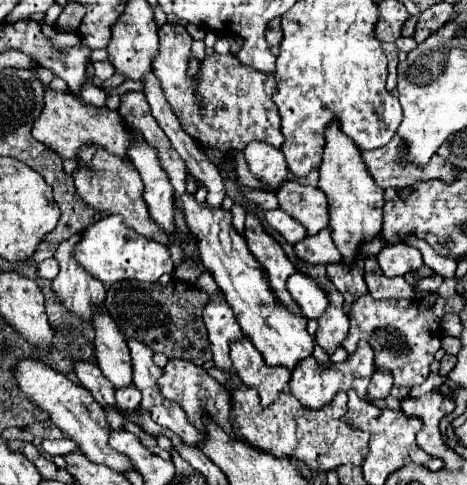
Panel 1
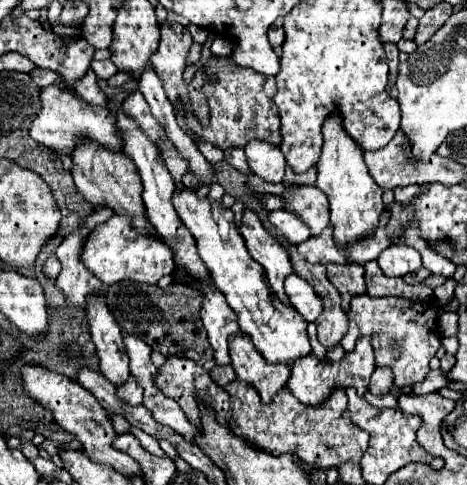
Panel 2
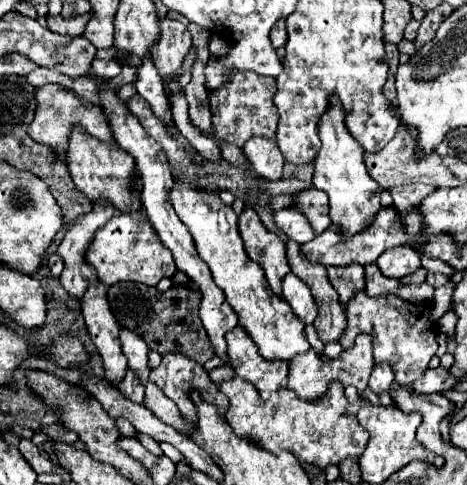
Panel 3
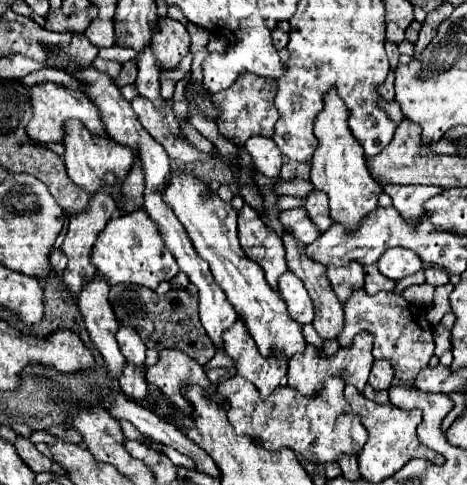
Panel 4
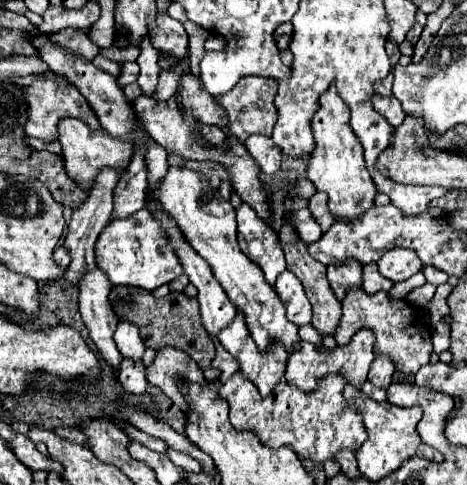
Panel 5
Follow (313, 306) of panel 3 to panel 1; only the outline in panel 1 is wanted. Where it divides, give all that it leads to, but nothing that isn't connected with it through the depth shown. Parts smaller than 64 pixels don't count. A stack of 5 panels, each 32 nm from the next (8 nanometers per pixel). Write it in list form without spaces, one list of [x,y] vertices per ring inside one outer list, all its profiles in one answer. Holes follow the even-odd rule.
[[[296,272],[288,278],[288,292],[296,298],[306,318],[320,318],[330,302],[328,292],[324,292],[318,280],[304,272]]]

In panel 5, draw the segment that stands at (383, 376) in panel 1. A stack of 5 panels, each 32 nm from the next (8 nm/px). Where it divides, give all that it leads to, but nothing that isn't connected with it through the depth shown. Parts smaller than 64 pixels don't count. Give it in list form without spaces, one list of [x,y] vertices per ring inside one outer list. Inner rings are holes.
[[[374,358],[368,380],[376,386],[376,388],[388,388],[394,380],[394,364],[388,358]]]

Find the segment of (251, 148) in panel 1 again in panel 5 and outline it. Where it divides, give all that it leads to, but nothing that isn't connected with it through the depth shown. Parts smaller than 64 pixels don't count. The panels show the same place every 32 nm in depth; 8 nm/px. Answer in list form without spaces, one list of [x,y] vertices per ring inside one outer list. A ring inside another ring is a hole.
[[[250,136],[244,142],[246,150],[250,152],[250,156],[258,162],[260,170],[264,174],[274,174],[280,170],[280,162],[282,162],[282,152],[280,148],[276,148],[274,140],[268,136]]]

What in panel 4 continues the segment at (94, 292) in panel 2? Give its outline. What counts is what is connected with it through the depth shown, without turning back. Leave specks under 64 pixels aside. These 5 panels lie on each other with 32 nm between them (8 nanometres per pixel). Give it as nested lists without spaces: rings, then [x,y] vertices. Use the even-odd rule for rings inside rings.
[[[98,192],[96,196],[92,196],[88,210],[84,210],[84,212],[78,214],[76,218],[72,218],[70,224],[68,224],[66,238],[64,238],[62,246],[60,246],[60,250],[62,250],[64,256],[68,258],[68,266],[66,266],[66,270],[62,272],[62,280],[64,280],[66,288],[68,288],[74,296],[78,296],[78,294],[82,292],[84,284],[96,274],[96,268],[92,266],[92,262],[88,260],[88,256],[90,256],[92,244],[94,244],[94,240],[96,240],[96,232],[100,232],[100,228],[104,228],[104,224],[114,216],[114,212],[116,212],[114,200],[112,200],[108,194]]]

